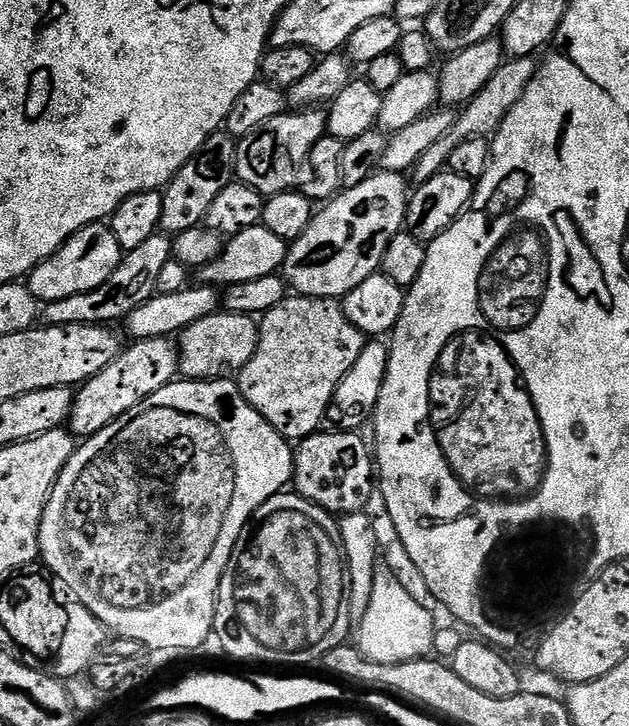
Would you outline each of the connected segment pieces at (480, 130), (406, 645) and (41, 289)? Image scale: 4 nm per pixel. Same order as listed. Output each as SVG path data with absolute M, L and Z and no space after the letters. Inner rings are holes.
M532 56L505 59L504 63L500 65L500 69L494 74L494 78L490 78L490 82L486 82L486 86L482 86L482 90L478 90L478 94L473 100L469 100L467 104L463 105L454 126L450 126L450 130L446 130L446 134L442 134L442 138L438 138L438 142L434 142L434 146L430 146L430 150L426 150L426 154L422 154L418 158L410 173L411 183L418 185L422 182L430 182L430 178L445 171L450 154L454 154L454 150L458 150L458 146L462 146L462 142L472 140L475 136L488 138L497 132L508 111L520 101L524 87L536 75L537 67L537 61Z
M378 570L374 574L373 593L362 623L365 644L363 647L384 648L382 660L386 664L425 659L431 653L428 651L436 640L435 619L437 617L433 613L422 610L422 607L406 594L401 583L394 578L394 574L387 570Z
M107 223L91 224L82 230L78 230L60 249L53 254L49 260L43 260L33 272L29 272L26 277L26 283L30 294L44 304L53 304L62 298L70 298L74 294L86 294L120 265L122 259L122 250L118 246L118 238L114 238L111 227Z

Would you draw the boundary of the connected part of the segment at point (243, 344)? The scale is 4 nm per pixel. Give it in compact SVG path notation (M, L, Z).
M217 310L211 312L206 318L198 318L198 322L186 326L178 333L179 375L186 380L219 380L239 373L240 369L246 366L246 362L250 362L250 358L254 356L254 350L258 346L259 333L260 329L253 317L243 316L237 312Z

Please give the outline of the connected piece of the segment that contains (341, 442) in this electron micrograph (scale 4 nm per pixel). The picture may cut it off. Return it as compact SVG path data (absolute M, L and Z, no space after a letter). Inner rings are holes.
M321 430L295 445L292 458L295 495L337 517L364 512L374 489L374 456L370 444L355 431Z

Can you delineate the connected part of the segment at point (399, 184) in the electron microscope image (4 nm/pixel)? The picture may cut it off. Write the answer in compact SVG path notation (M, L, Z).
M377 171L358 186L344 188L327 201L321 207L324 209L321 212L319 209L313 215L304 233L288 245L282 275L289 289L301 296L343 298L347 292L354 290L354 286L366 282L366 278L377 275L384 263L386 246L390 246L390 242L398 233L405 231L404 219L408 213L409 188L409 181L401 173Z

